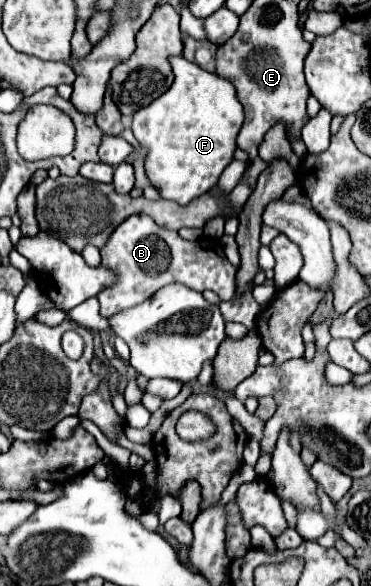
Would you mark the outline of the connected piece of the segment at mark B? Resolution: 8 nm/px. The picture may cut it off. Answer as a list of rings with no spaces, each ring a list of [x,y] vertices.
[[[132,215],[116,227],[108,243],[100,249],[102,267],[116,273],[116,283],[96,295],[100,301],[100,315],[110,317],[126,307],[138,305],[152,297],[168,283],[184,283],[194,291],[214,291],[222,301],[236,291],[238,269],[226,259],[218,241],[186,241],[178,231],[158,227],[148,215]]]

